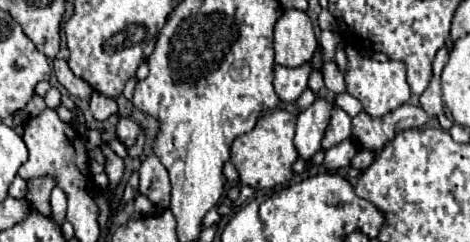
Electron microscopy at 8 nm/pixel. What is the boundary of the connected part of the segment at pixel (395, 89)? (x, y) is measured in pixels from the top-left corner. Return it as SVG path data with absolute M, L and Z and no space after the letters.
M345 48L345 52L347 52L347 68L345 68L347 92L363 104L363 110L371 118L381 118L411 98L411 90L405 78L405 68L401 62L393 60L379 62L373 58L365 58L355 48Z

